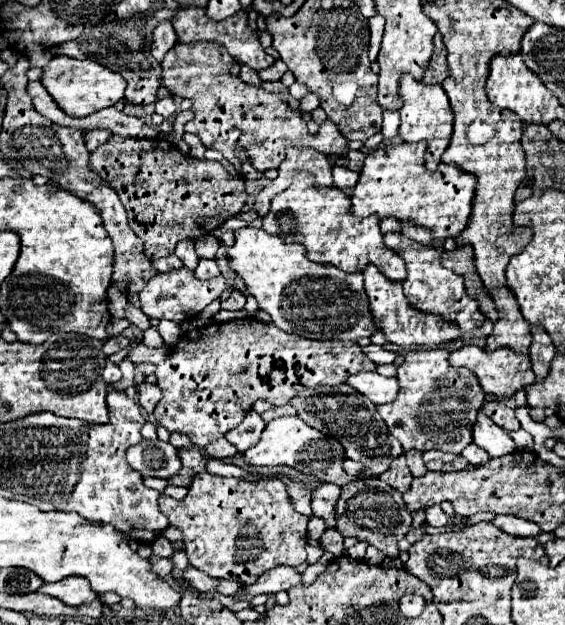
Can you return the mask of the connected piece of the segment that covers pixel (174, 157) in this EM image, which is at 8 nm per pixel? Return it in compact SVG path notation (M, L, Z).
M113 134L109 142L91 152L89 166L121 198L129 224L143 240L149 258L171 254L179 240L211 234L223 222L237 216L247 202L245 182L239 176L229 174L215 160L185 156L173 142L161 138L133 140Z

